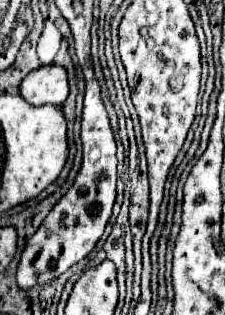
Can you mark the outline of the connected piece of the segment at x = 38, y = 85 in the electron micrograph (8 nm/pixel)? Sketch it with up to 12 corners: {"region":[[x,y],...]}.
{"region":[[44,65],[24,77],[20,95],[30,105],[62,105],[68,75]]}

